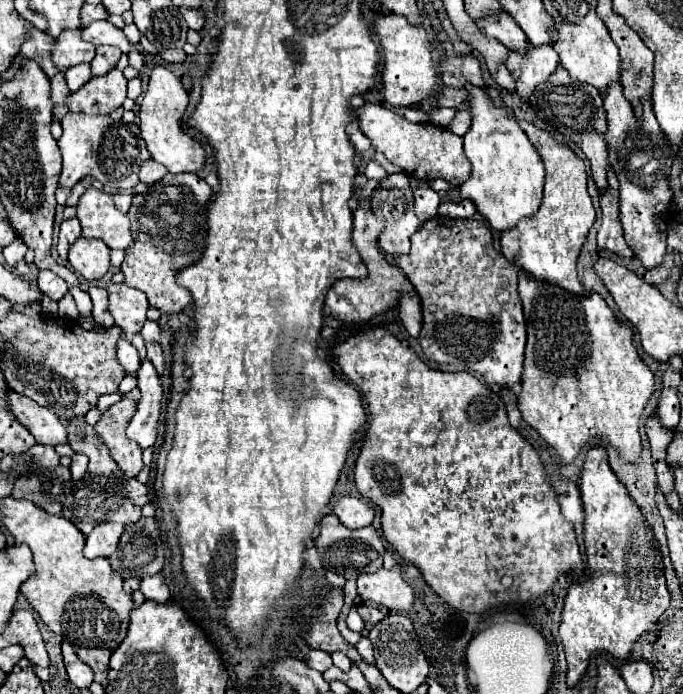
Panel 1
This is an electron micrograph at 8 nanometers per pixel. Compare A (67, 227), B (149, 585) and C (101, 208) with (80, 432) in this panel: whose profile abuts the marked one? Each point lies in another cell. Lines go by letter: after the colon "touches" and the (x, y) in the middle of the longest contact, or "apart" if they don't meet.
A: apart
B: apart
C: apart

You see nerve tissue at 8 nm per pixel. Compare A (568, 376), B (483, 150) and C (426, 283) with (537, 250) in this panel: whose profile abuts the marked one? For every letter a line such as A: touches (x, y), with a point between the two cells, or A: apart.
A: touches (551, 282)
B: touches (543, 179)
C: touches (509, 259)

